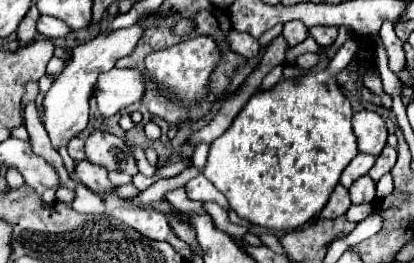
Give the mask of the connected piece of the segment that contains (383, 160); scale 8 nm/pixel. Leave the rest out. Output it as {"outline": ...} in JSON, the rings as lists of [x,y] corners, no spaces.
{"outline":[[[385,147],[383,149],[383,153],[377,157],[377,161],[375,161],[375,165],[371,167],[371,171],[369,171],[369,177],[373,179],[373,181],[379,181],[385,173],[389,173],[391,169],[393,169],[393,165],[395,165],[395,161],[397,161],[397,151],[393,149],[393,147]]]}

